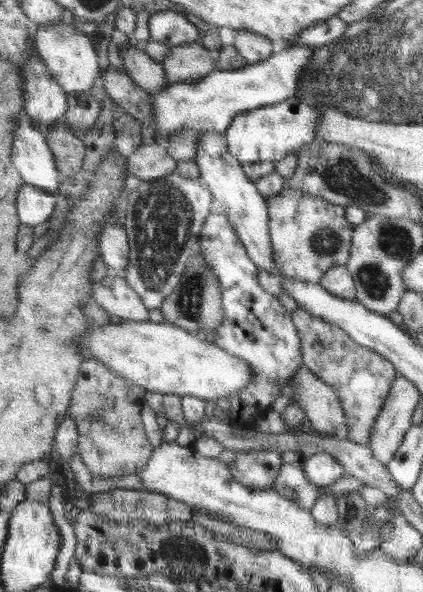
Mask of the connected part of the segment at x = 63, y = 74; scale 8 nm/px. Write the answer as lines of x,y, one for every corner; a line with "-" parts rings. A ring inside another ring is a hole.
39,24
36,39
41,57
69,95
83,94
93,88
95,78
99,76
99,64
97,64
97,52
87,34
78,30
76,25

